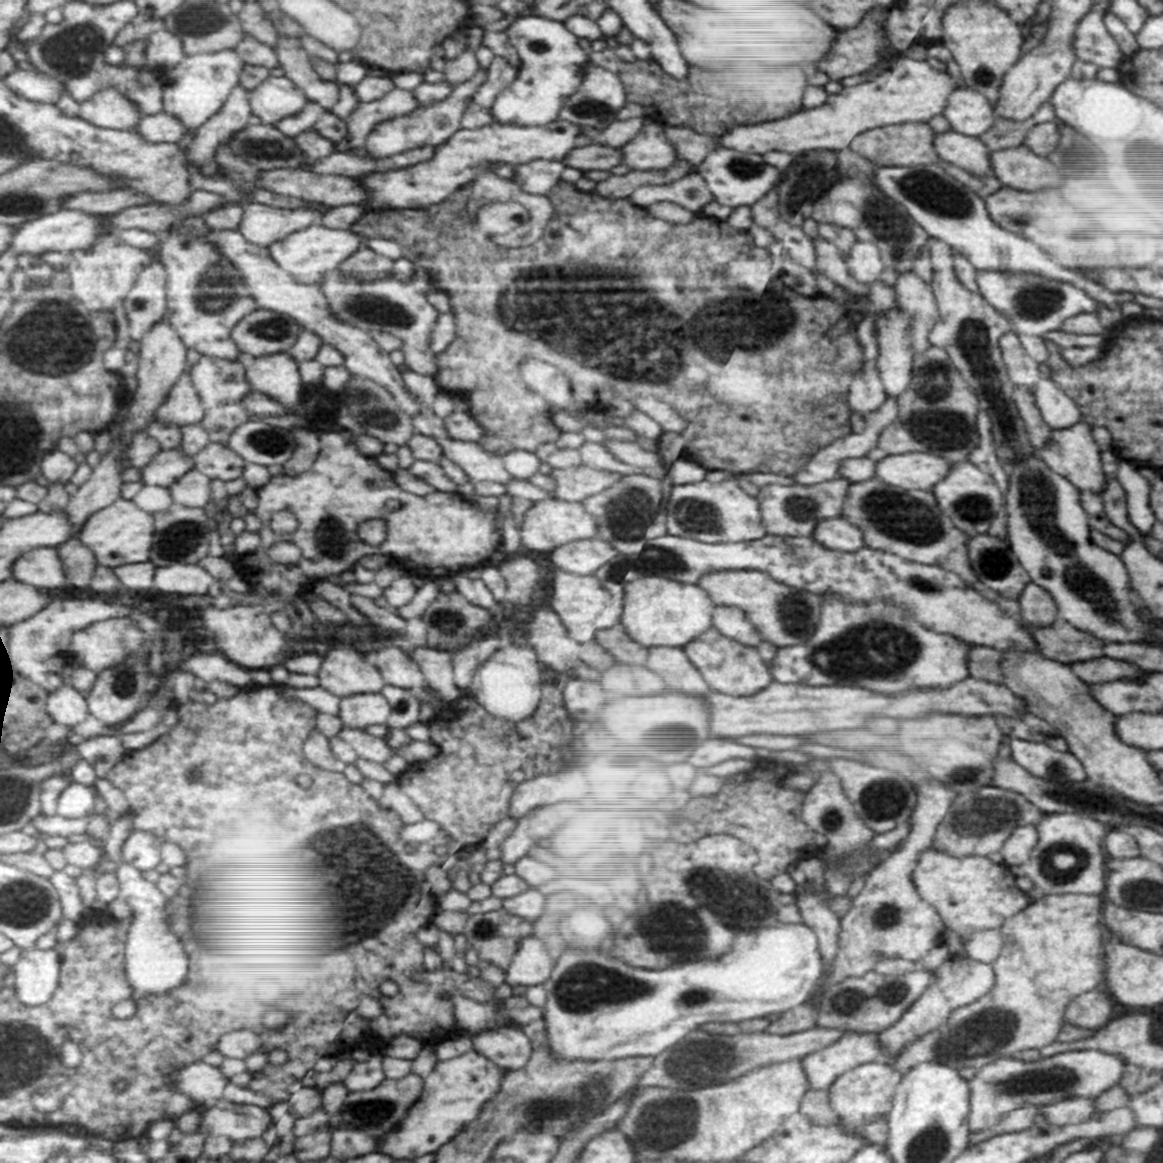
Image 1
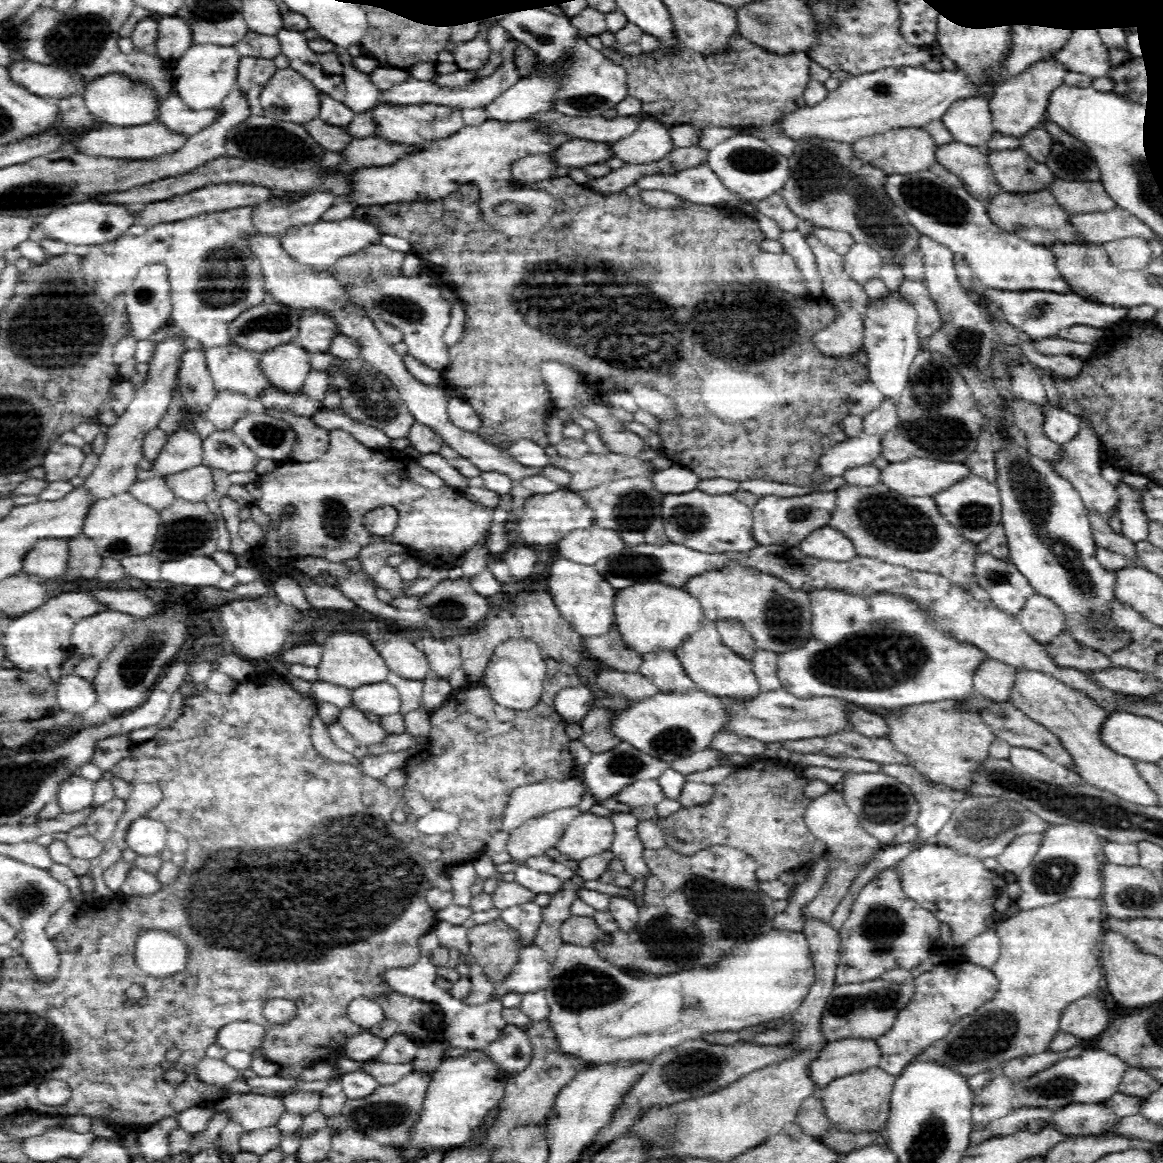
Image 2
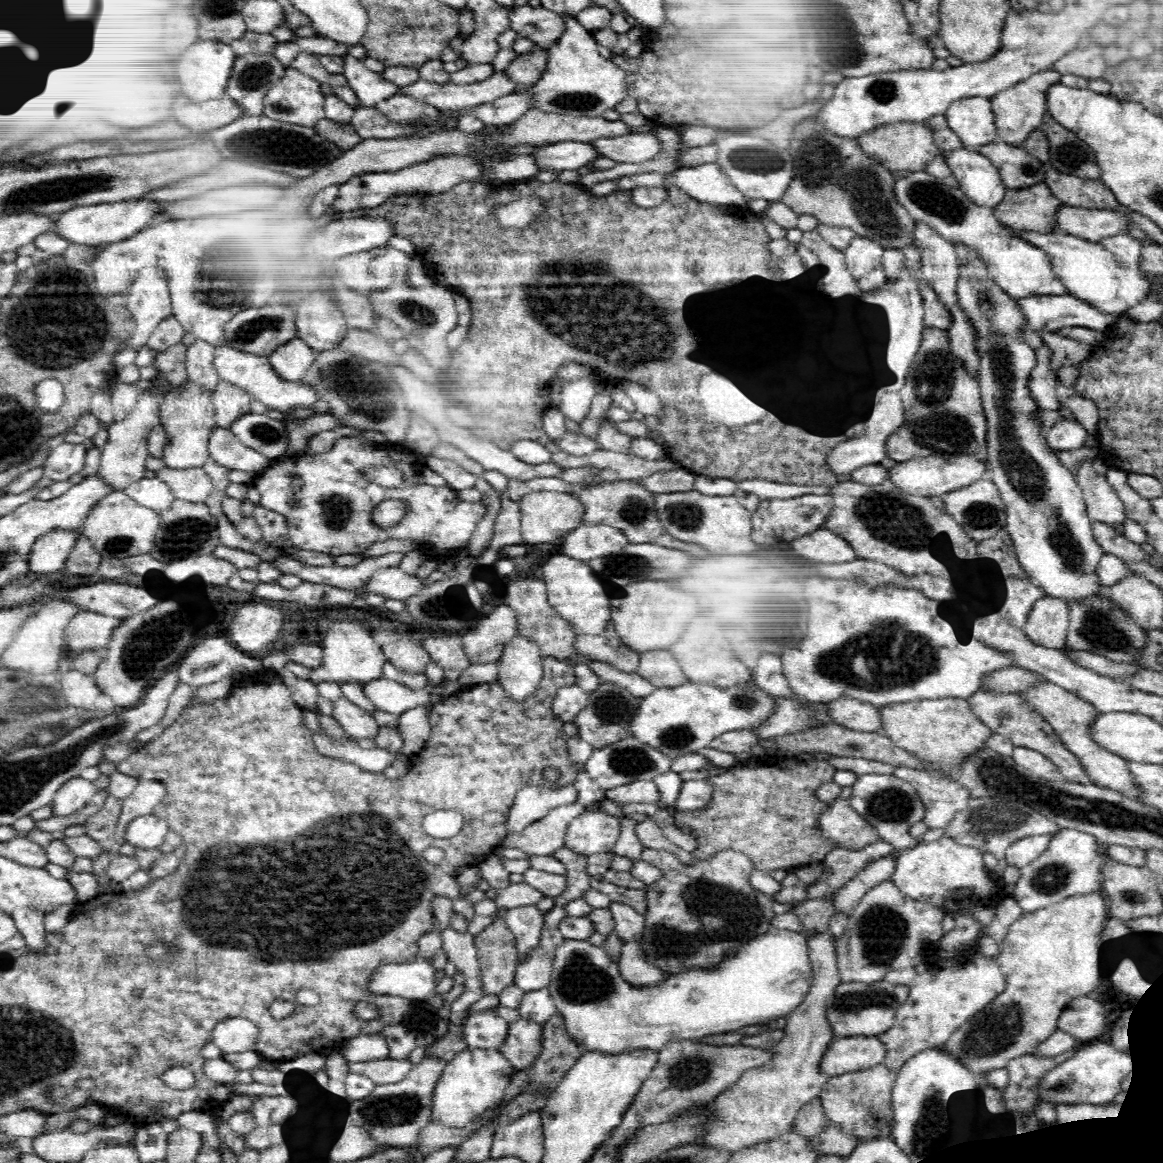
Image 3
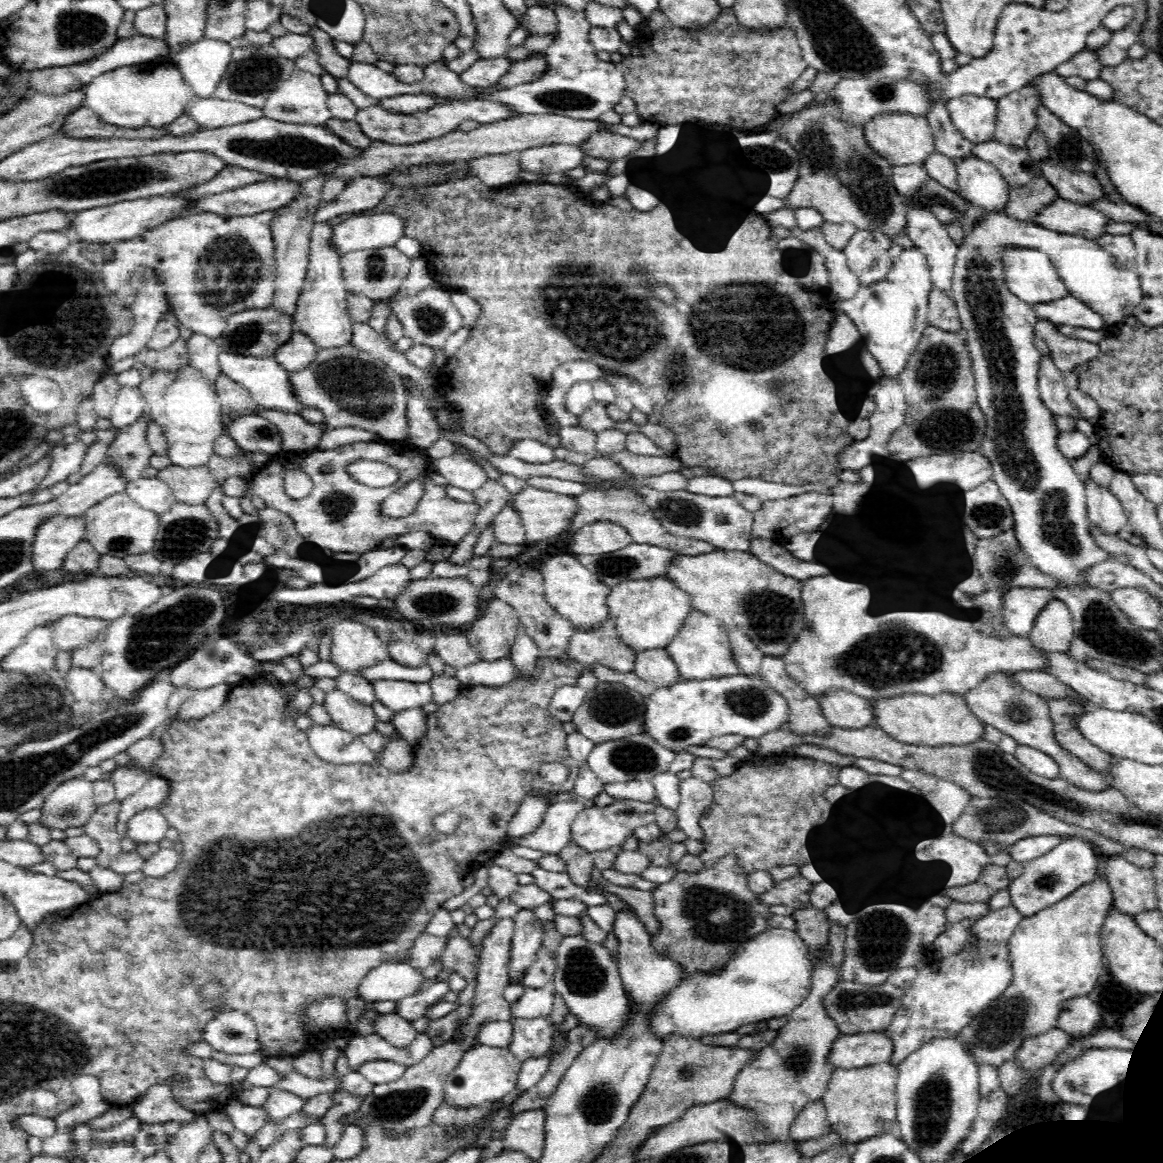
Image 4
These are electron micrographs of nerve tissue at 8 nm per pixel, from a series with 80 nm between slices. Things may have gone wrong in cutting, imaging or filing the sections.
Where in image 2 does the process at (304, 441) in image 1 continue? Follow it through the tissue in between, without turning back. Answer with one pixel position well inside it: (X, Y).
(312, 441)

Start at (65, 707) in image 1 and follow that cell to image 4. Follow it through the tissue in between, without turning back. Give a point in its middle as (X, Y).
(86, 684)

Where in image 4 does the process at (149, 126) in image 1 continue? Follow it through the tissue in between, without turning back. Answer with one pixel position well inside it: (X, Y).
(209, 112)

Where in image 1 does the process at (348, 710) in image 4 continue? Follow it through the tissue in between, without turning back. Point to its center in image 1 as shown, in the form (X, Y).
(368, 747)

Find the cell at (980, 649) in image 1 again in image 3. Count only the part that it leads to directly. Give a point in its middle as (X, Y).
(1015, 679)

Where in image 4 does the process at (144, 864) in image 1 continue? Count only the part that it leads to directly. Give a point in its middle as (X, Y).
(149, 826)

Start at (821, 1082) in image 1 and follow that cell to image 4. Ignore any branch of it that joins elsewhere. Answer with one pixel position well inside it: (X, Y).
(854, 1050)

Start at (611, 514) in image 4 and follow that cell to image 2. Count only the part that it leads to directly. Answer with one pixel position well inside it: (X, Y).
(632, 506)

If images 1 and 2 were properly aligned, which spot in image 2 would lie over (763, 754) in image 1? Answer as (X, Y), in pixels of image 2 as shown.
(759, 761)

